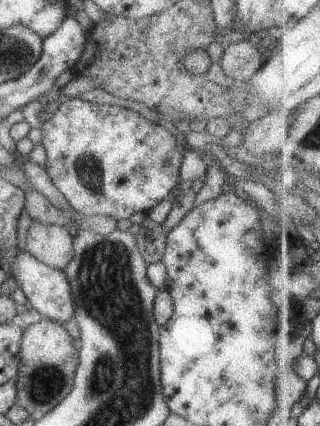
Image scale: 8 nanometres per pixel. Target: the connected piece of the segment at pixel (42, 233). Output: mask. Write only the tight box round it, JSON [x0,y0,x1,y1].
[26,219,74,270]

